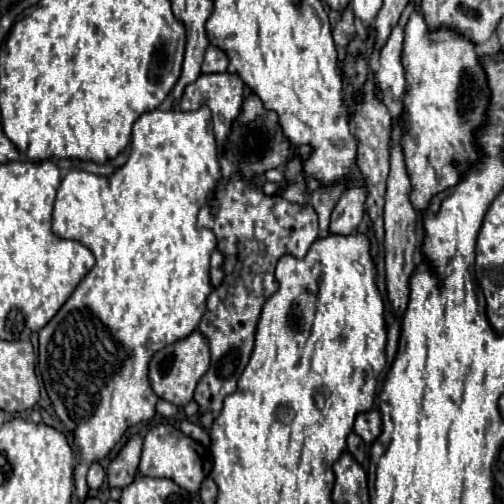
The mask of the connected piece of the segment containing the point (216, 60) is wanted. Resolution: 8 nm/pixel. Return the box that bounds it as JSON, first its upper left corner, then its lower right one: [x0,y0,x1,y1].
[201,46,229,72]

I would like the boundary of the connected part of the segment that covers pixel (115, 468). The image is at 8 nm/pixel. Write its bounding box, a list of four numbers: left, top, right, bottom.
[107,434,141,488]

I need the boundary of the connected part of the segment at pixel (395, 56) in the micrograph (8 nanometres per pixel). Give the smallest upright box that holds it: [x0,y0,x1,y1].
[375,2,415,98]

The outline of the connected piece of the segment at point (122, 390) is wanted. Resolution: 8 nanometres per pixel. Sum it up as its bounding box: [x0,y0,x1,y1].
[39,104,221,500]

